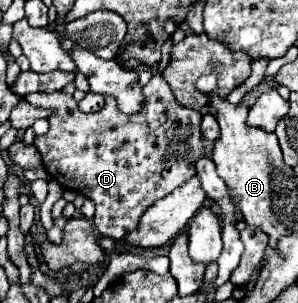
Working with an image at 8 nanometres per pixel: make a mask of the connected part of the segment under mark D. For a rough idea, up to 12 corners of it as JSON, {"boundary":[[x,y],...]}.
{"boundary":[[161,75],[145,105],[113,97],[81,113],[73,95],[33,141],[63,189],[95,203],[121,241],[141,211],[193,177],[201,113]]}

